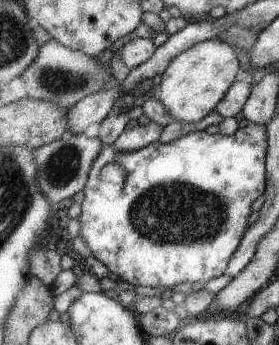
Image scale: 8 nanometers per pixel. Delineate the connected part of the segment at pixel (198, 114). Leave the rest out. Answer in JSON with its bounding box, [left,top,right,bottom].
[154,38,240,123]

